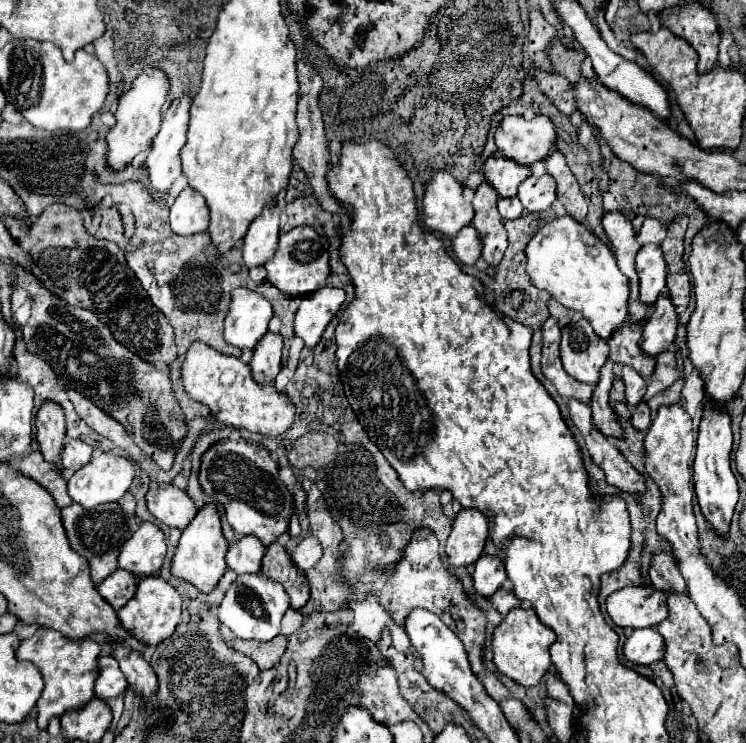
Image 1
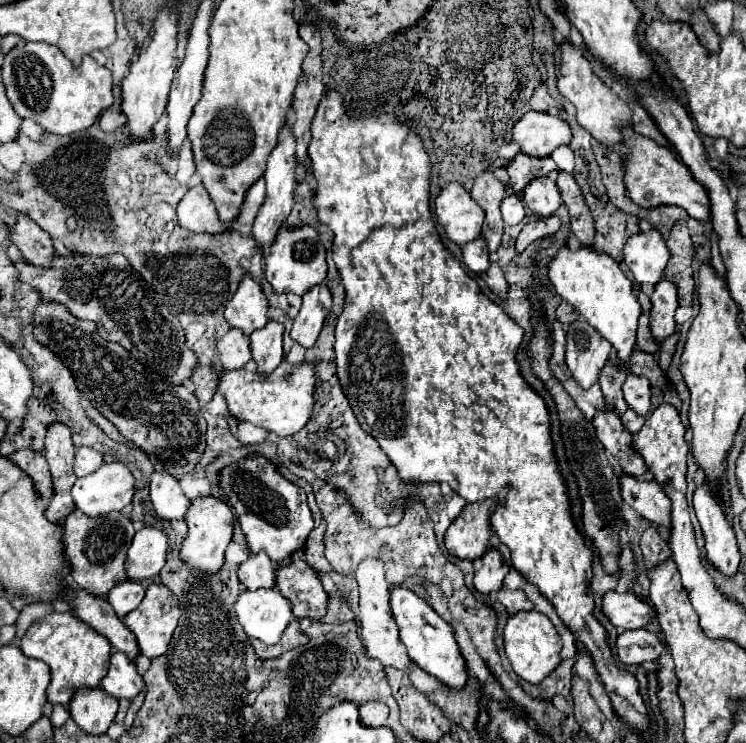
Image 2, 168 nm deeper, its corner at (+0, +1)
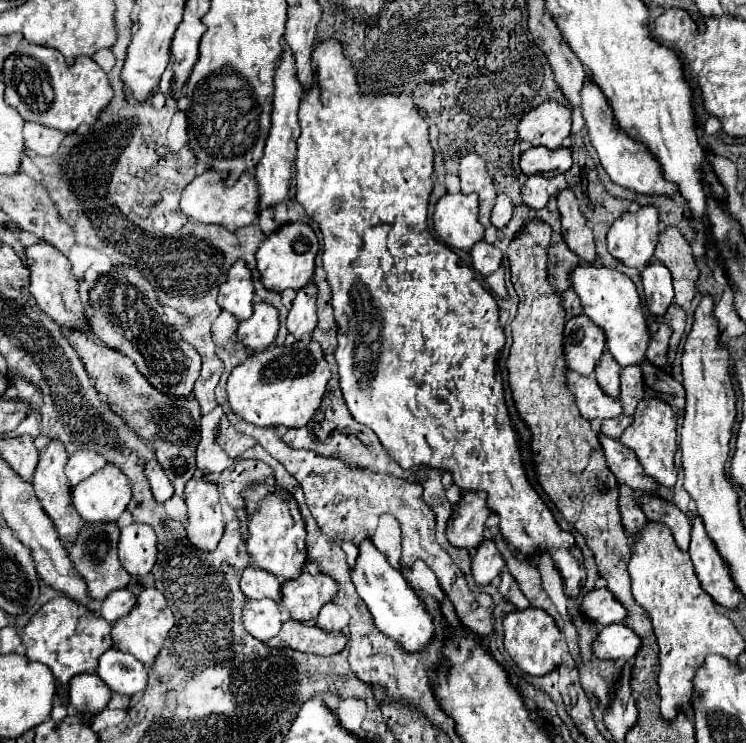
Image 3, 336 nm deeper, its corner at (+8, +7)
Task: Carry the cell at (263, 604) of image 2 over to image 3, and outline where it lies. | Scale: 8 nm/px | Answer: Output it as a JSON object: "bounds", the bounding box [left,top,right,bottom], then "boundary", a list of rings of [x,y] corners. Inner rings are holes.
{"bounds":[242,599,282,641],"boundary":[[[246,599],[242,611],[242,623],[246,631],[256,637],[258,641],[268,641],[278,635],[282,627],[280,607],[272,599]]]}

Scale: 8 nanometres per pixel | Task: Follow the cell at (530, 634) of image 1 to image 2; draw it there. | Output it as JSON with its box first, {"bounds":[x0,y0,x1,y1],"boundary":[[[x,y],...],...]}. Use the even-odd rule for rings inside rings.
{"bounds":[504,611,562,683],"boundary":[[[518,611],[518,613],[510,615],[510,619],[504,627],[504,651],[512,663],[512,669],[522,679],[526,679],[528,683],[540,683],[560,665],[562,639],[560,639],[554,623],[546,615],[542,615],[538,611]]]}

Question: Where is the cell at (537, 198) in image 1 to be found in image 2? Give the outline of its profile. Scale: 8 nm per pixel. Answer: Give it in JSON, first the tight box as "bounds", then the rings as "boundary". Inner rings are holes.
{"bounds":[524,177,562,217],"boundary":[[[554,177],[532,179],[532,183],[528,183],[528,187],[524,189],[524,201],[532,213],[542,217],[552,215],[562,205]]]}

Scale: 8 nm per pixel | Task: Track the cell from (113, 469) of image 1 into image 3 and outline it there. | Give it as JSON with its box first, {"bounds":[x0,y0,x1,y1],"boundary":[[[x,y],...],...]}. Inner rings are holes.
{"bounds":[72,465,132,521],"boundary":[[[104,465],[88,481],[72,487],[72,503],[86,521],[116,521],[132,497],[128,477],[116,465]]]}

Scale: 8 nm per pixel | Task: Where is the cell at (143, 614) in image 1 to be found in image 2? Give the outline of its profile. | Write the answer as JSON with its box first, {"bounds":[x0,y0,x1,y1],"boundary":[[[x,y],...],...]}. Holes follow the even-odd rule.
{"bounds":[122,583,180,659],"boundary":[[[152,583],[146,591],[144,601],[138,605],[138,609],[134,609],[126,617],[122,617],[122,623],[134,633],[134,637],[138,641],[140,655],[154,659],[154,657],[160,657],[166,653],[168,643],[172,639],[172,633],[178,625],[178,617],[180,617],[180,607],[178,607],[178,599],[174,597],[174,593],[170,593],[170,589],[164,585]]]}

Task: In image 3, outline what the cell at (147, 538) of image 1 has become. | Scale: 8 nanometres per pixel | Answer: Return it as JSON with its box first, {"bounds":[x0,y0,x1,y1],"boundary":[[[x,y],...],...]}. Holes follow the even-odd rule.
{"bounds":[120,523,156,575],"boundary":[[[132,523],[120,531],[120,563],[130,575],[148,575],[156,563],[156,533],[150,525]]]}

